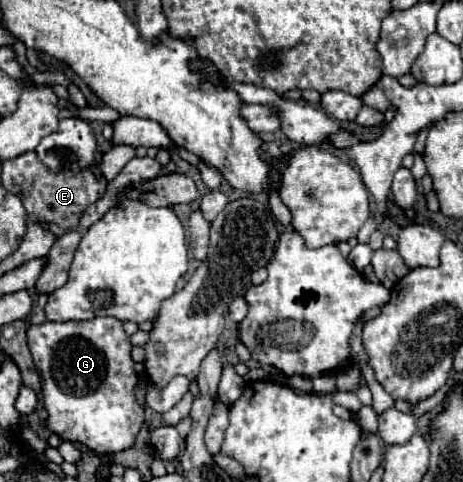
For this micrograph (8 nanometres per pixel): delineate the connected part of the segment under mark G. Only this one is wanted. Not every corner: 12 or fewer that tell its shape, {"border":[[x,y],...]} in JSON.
{"border":[[117,318],[27,330],[47,428],[135,444],[145,408]]}

